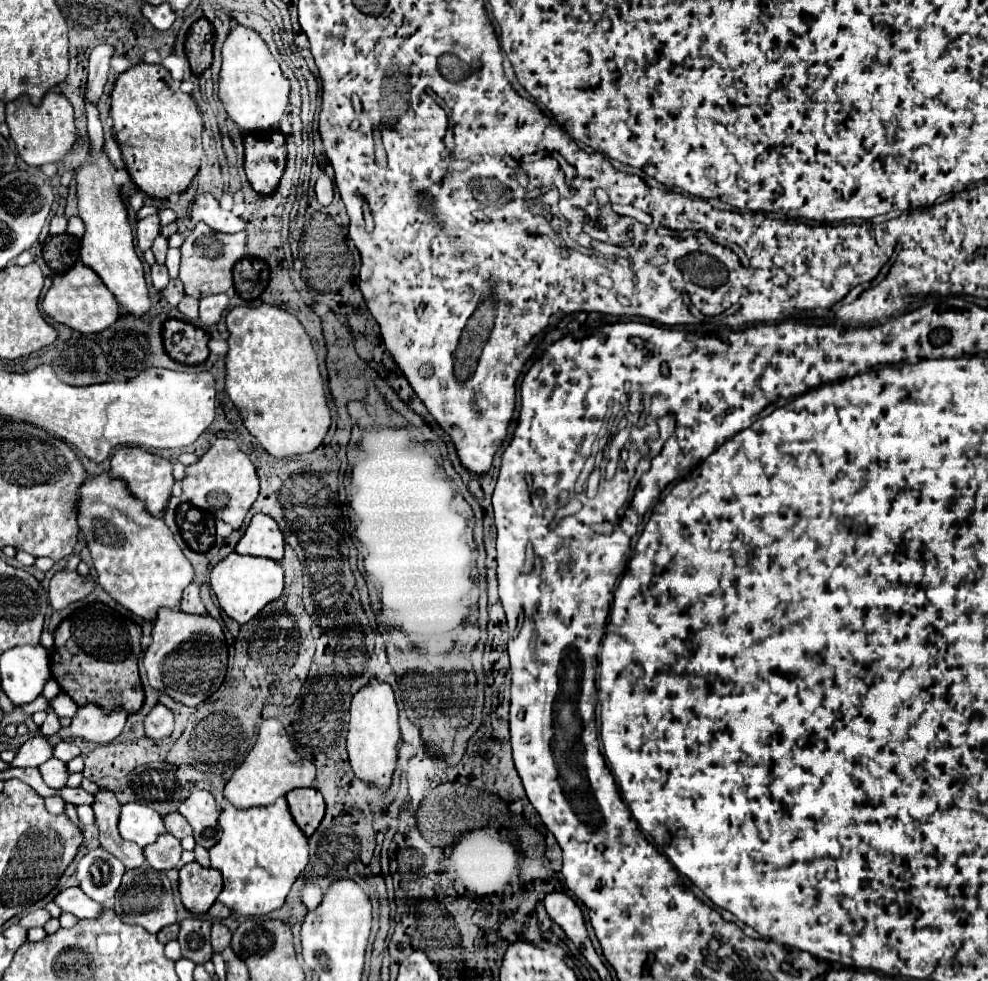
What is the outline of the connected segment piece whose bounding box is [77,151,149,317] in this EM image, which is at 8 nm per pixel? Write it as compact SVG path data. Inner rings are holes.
M105 151L89 155L77 171L79 217L85 221L85 235L81 239L81 261L103 279L119 305L123 305L129 313L143 317L149 311L149 291L143 277L143 265L135 253L127 205L121 197L121 187L113 183L115 173L117 169Z

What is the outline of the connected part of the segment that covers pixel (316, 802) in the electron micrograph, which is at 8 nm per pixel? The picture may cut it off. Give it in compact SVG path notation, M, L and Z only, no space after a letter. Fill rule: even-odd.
M293 789L287 793L289 809L303 833L311 837L325 815L325 799L317 789Z

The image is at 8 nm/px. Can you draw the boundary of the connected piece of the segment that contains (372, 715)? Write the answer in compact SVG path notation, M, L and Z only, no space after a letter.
M371 679L351 701L351 723L347 735L347 751L351 767L357 779L375 785L381 793L391 787L391 779L397 763L397 747L401 743L401 731L397 723L397 703L389 683Z

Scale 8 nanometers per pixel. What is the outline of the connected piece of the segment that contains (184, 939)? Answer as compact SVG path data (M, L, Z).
M189 917L181 923L179 939L183 957L199 963L205 963L213 957L213 947L211 947L211 921L207 919L197 919Z

